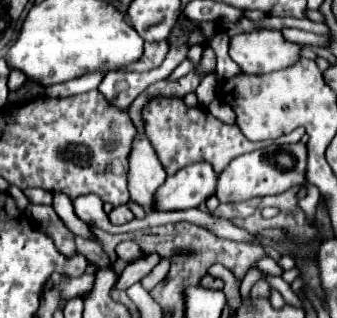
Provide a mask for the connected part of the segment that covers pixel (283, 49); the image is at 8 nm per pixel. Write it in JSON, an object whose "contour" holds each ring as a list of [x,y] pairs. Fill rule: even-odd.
{"contour":[[[278,29],[238,33],[230,41],[230,57],[248,75],[272,73],[298,63],[302,45],[288,41]]]}

